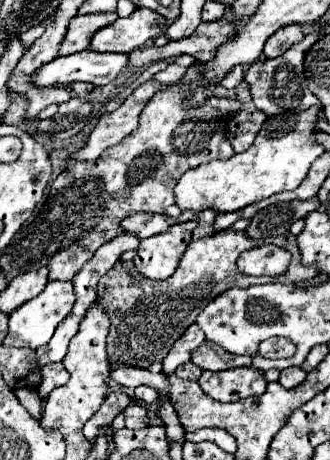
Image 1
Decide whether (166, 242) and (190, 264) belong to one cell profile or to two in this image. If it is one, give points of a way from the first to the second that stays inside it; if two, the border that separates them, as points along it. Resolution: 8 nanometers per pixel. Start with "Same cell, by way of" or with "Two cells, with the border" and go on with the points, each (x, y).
Two cells, with the border (132, 261), (135, 269), (147, 277), (147, 279), (155, 281), (168, 279), (177, 270), (179, 261), (192, 240)

